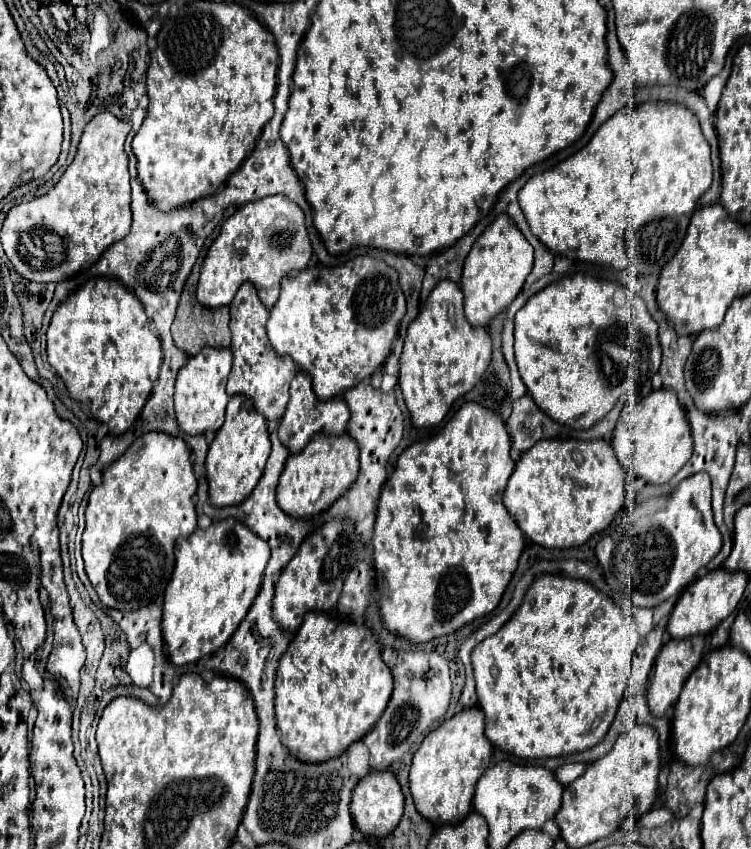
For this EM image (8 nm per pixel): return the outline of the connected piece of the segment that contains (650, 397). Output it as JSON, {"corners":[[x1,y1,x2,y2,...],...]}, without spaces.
{"corners":[[661,388,649,392,633,406,625,404,619,414,617,428,613,430,613,450,623,468,631,474,651,484,669,482,693,454,691,426,677,394,671,388]]}

